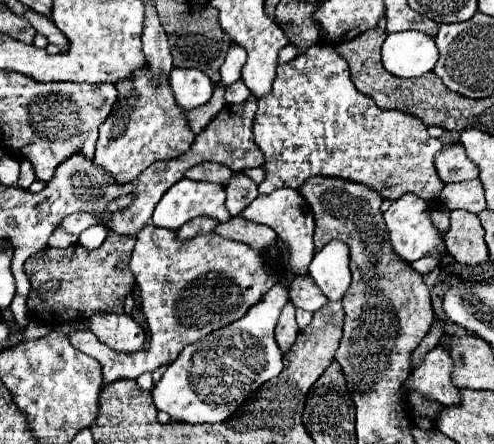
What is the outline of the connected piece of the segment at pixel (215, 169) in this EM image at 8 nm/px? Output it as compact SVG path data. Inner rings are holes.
M203 163L201 167L191 167L189 171L185 171L187 179L209 181L209 183L219 183L219 185L227 185L231 175L233 175L231 169L227 169L225 165L219 165L219 163Z

